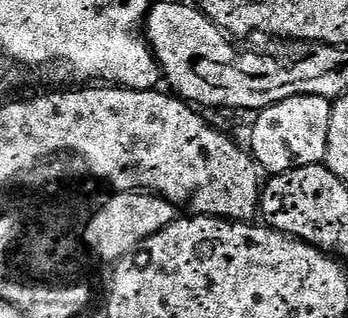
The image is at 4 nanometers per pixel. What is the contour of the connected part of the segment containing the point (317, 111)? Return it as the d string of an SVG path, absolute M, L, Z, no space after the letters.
M290 96L290 100L282 100L270 108L259 111L255 115L256 123L252 126L252 146L250 145L250 153L256 159L256 165L269 175L285 174L294 168L321 165L326 156L331 115L332 102L322 96Z

